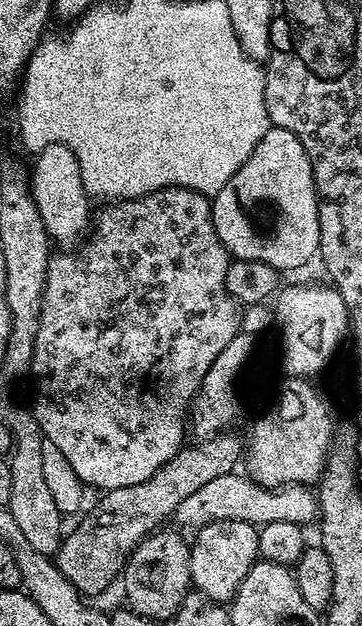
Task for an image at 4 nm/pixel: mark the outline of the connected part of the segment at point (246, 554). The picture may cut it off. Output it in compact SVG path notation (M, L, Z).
M218 520L209 522L204 528L194 533L195 540L191 546L191 582L194 591L211 600L230 602L235 598L235 592L241 586L245 574L260 559L259 528L249 522L233 522Z

